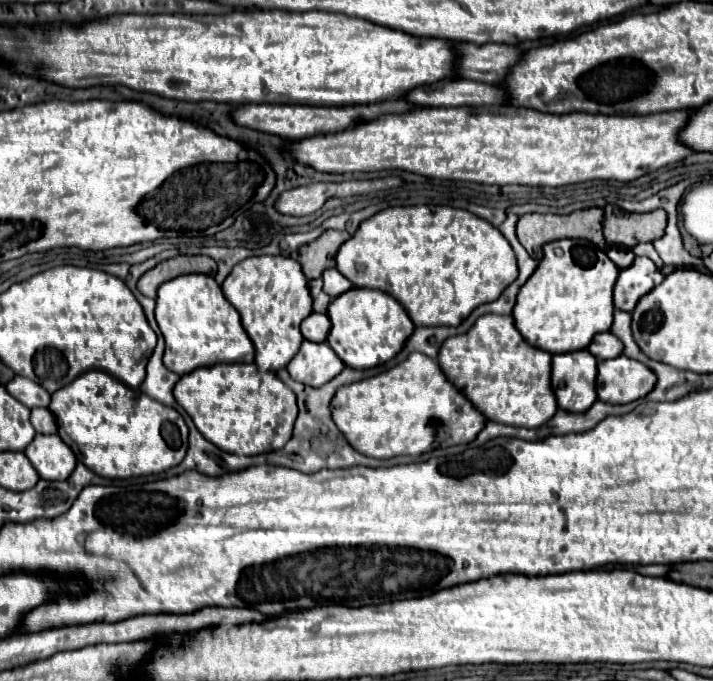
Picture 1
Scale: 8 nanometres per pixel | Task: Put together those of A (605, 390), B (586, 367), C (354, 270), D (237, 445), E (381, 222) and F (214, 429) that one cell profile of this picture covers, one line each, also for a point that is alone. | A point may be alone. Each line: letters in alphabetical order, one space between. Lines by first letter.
A
B
C E
D F

